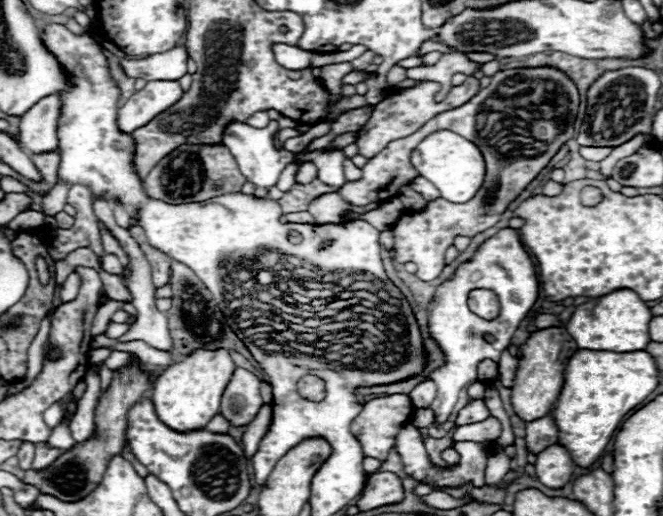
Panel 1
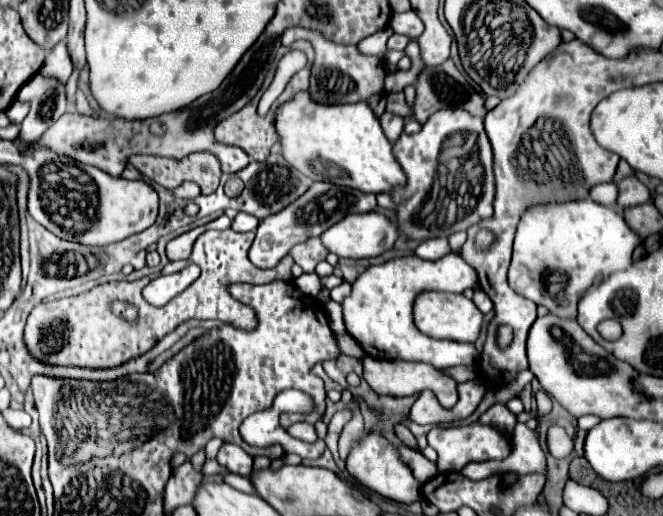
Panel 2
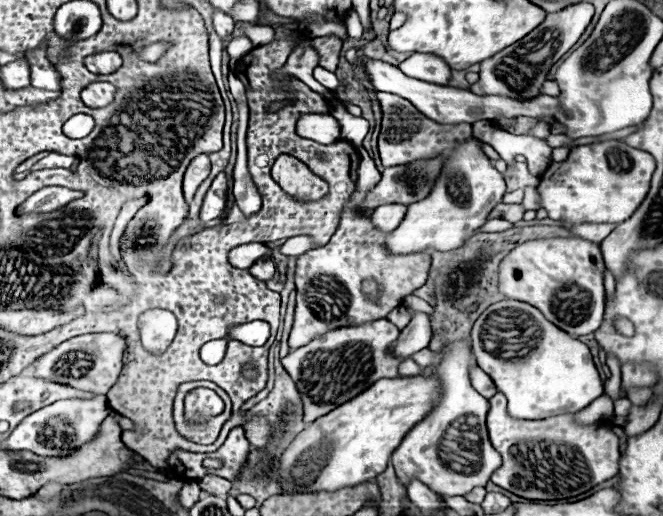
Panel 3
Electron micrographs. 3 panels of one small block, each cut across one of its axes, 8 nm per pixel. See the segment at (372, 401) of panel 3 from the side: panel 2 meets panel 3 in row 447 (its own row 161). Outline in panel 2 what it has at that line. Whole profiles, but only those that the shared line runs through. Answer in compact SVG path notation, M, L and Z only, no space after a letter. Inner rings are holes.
M300 92L292 102L278 108L276 130L284 158L312 180L356 188L364 194L390 194L394 188L406 184L404 170L400 170L392 152L392 142L366 102L316 106L308 98L308 92Z

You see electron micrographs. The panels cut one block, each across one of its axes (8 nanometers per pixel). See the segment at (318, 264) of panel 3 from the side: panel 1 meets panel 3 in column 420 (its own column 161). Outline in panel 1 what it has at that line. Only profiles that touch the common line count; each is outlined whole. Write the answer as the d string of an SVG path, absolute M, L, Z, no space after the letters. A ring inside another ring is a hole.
M132 226L130 228L130 234L134 236L134 240L138 240L148 264L152 264L152 280L154 280L154 286L160 288L164 284L168 284L168 278L170 278L170 256L166 256L164 252L158 252L156 248L152 248L144 236L144 230L140 226Z

